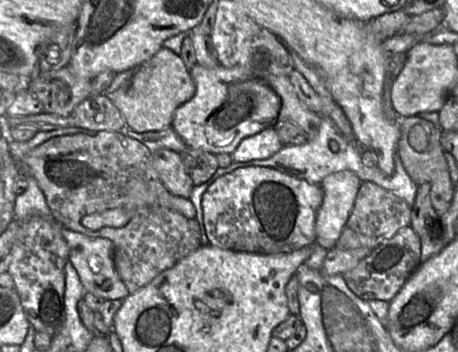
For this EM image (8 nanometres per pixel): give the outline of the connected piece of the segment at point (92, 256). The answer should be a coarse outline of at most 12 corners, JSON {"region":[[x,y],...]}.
{"region":[[64,226],[69,261],[86,292],[130,294],[115,269],[112,241]]}

